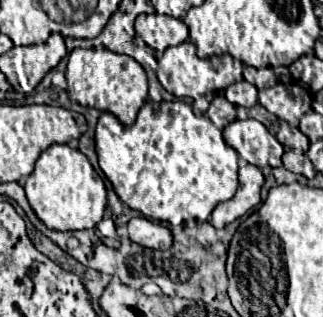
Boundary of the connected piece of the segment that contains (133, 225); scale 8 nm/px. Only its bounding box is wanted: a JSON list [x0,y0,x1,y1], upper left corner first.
[126,217,172,249]

